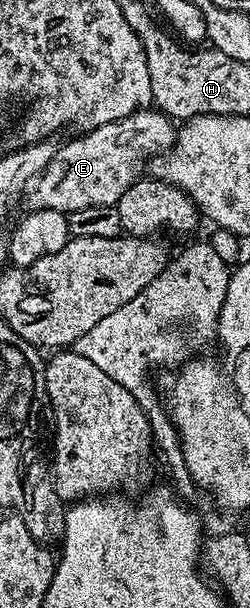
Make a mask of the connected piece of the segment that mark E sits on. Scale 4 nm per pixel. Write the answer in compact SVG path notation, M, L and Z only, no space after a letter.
M158 108L138 110L136 114L130 114L116 122L101 124L80 133L83 134L80 138L65 143L63 147L60 145L49 160L49 164L39 173L39 177L30 183L25 194L26 209L56 210L69 215L77 212L77 208L89 208L96 204L117 205L123 193L134 182L139 181L152 157L170 150L171 145L175 143L176 133L176 123Z

